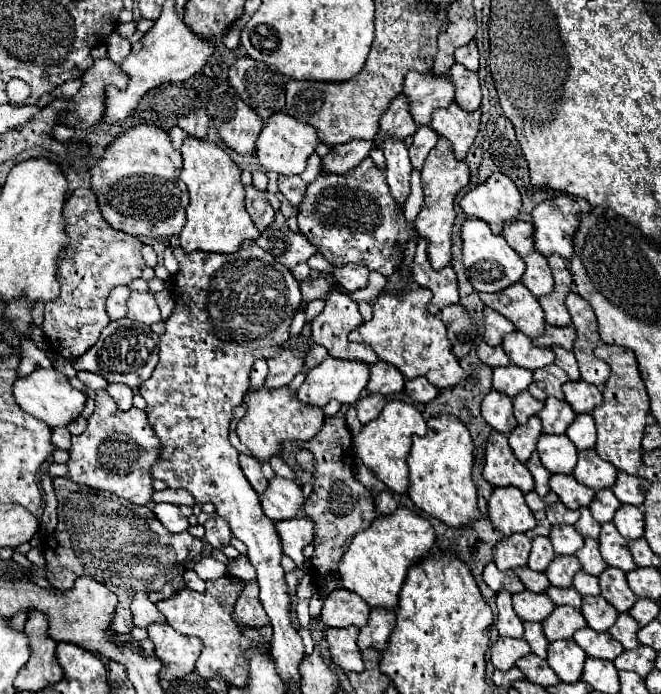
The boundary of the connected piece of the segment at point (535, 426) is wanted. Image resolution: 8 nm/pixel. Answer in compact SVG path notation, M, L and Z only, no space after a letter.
M530 417L526 425L518 425L512 433L510 433L510 447L514 451L514 455L518 457L518 461L526 463L528 457L536 451L536 443L538 437L542 435L542 421L538 417Z

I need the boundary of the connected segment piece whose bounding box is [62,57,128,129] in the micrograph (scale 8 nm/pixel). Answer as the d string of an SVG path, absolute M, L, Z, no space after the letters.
M108 57L106 59L96 59L94 65L84 73L84 85L72 97L72 109L68 113L64 113L62 123L70 125L74 129L88 129L88 127L94 127L94 125L102 123L104 111L106 111L106 87L114 85L116 89L126 89L126 83L128 83L128 77L118 63L112 63Z

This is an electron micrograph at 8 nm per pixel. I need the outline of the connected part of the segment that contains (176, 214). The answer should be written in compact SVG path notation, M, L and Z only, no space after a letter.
M136 125L120 133L108 147L104 157L90 169L92 191L98 197L104 219L130 235L146 235L166 239L178 235L186 223L188 189L180 181L182 155L172 147L166 131L156 125Z

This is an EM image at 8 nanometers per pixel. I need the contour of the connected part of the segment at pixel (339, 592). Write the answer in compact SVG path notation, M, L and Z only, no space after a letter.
M334 589L322 607L320 619L326 627L362 627L368 621L368 603L348 589Z

